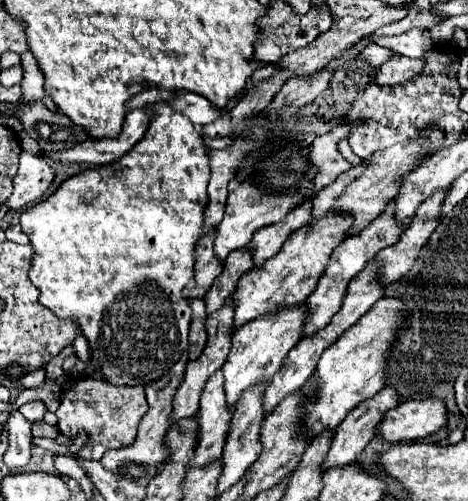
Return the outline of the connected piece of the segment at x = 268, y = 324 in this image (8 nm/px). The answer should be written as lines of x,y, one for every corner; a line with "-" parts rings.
304,302
300,306
292,306
292,310
280,310
280,314
274,314
272,318
256,318
256,322
248,322
248,326
234,330
228,360
222,366
230,406
238,402
248,386
264,378
272,378
276,370
280,370
280,362
284,362
288,350
292,350
292,346
300,340
300,326
304,326

